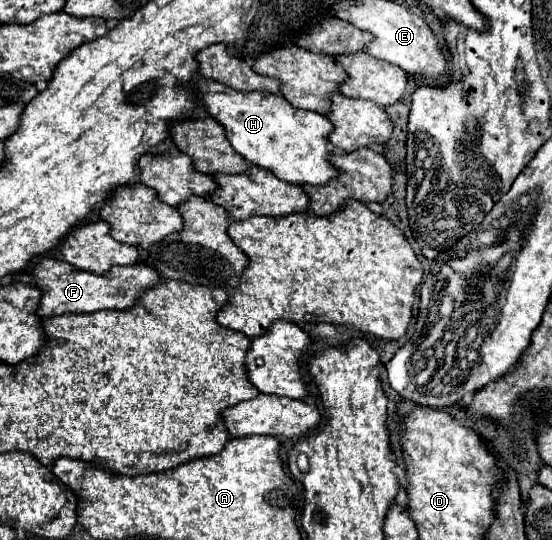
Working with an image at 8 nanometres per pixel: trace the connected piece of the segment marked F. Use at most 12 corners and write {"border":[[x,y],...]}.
{"border":[[46,258],[38,316],[128,310],[162,284],[144,264],[96,276]]}

